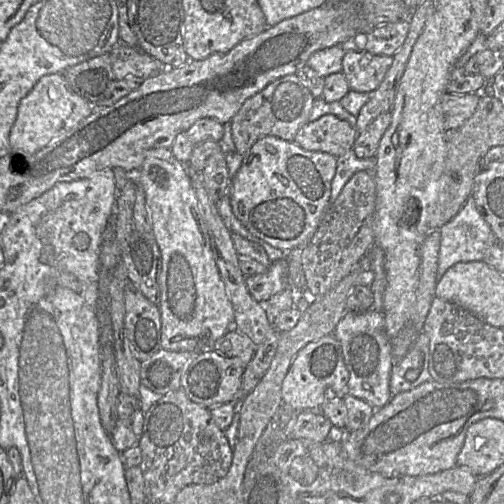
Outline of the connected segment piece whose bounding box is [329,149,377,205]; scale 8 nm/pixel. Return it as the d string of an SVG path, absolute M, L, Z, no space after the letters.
M350 149L342 156L337 157L337 170L331 183L330 205L337 199L346 183L356 172L374 172L376 164L376 156L360 159L355 155L353 149Z

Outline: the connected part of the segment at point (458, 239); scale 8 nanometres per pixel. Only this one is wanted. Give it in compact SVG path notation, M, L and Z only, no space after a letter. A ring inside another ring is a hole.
M469 197L458 213L446 223L440 230L440 248L438 255L438 267L436 283L442 278L445 272L453 265L460 262L482 261L487 248L502 243L495 236L487 222L477 211L475 201ZM469 226L474 227L476 236L471 237Z

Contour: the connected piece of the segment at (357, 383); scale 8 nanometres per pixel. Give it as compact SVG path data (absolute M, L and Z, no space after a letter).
M370 309L355 313L348 310L337 324L333 335L341 345L344 362L349 371L346 393L365 400L375 409L386 405L392 398L389 380L393 356L391 342L385 333L383 312Z

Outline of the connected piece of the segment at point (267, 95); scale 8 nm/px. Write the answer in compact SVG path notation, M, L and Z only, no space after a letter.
M296 74L278 78L261 91L244 101L231 120L235 149L245 155L252 145L262 137L275 136L293 141L297 131L308 122L315 98Z

